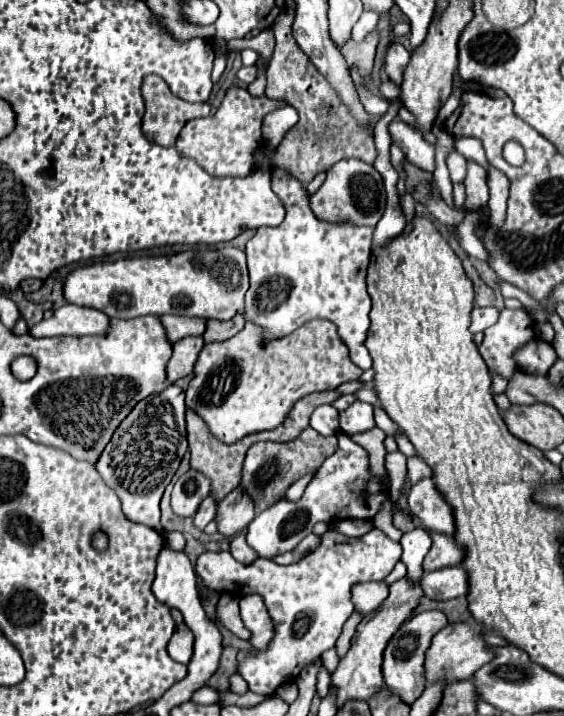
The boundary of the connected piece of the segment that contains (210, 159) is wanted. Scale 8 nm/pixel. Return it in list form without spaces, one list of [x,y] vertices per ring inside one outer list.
[[[232,85],[214,117],[190,121],[182,129],[182,135],[176,141],[176,151],[182,157],[194,159],[206,173],[214,177],[246,177],[256,169],[254,155],[262,141],[262,119],[286,105],[288,103],[284,99],[268,99],[266,95],[254,97],[248,93],[248,89]]]

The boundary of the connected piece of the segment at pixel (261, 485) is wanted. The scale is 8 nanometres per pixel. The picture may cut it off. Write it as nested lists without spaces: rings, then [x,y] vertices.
[[[306,427],[298,439],[290,443],[274,443],[274,441],[260,441],[250,447],[244,459],[244,471],[240,487],[252,497],[252,503],[256,507],[256,513],[262,513],[264,509],[272,507],[276,501],[280,501],[286,493],[286,489],[304,473],[314,473],[322,461],[332,455],[338,449],[336,437],[322,437],[312,427]]]

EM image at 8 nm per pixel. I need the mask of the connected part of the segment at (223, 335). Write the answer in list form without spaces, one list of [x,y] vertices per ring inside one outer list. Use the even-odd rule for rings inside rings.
[[[242,313],[236,315],[234,319],[222,323],[222,321],[216,321],[216,319],[210,319],[206,321],[206,331],[204,331],[204,343],[218,343],[218,341],[226,341],[230,339],[232,335],[236,335],[238,331],[242,331],[244,327],[244,319],[242,319]]]

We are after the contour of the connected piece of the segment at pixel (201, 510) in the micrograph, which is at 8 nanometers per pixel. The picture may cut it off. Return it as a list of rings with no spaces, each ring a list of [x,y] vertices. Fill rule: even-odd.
[[[206,497],[206,499],[200,503],[200,507],[198,507],[196,515],[194,515],[194,525],[196,525],[196,529],[202,531],[202,529],[214,519],[214,513],[216,513],[216,501],[214,501],[212,497]]]

